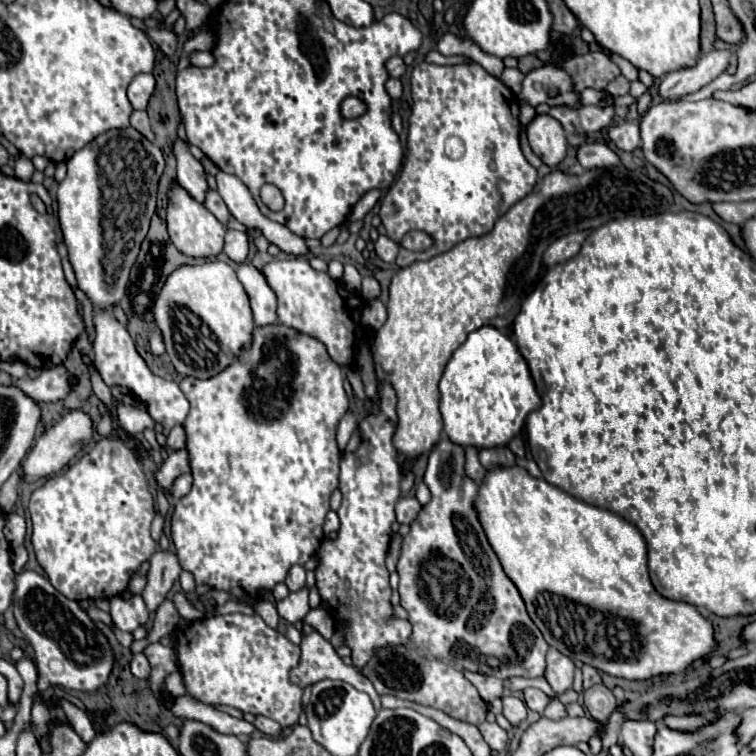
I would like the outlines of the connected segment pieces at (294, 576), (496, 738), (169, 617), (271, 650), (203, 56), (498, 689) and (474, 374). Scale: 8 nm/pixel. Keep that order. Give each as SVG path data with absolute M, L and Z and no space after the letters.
M292 565L286 575L286 585L290 591L298 591L306 583L306 569L302 565Z
M480 723L478 725L482 731L484 741L490 745L490 749L494 751L504 751L508 745L508 733L498 725L498 723Z
M166 599L158 609L154 617L152 631L144 639L134 641L130 647L132 654L142 652L150 643L159 642L164 635L172 633L178 623L178 611L170 599Z
M230 613L212 615L204 621L178 629L174 637L186 693L202 703L230 705L242 713L270 717L284 729L294 727L302 709L302 687L290 681L290 669L298 665L300 647L268 627L260 615Z
M192 51L190 63L196 67L210 67L210 65L214 65L214 57L210 51Z
M466 671L466 679L468 679L470 683L474 683L474 687L478 689L480 697L482 697L486 703L502 697L502 693L504 693L504 685L506 685L506 683L504 683L502 679L498 679L498 677L484 677L484 675L468 673L468 671Z
M492 325L468 333L466 341L452 353L440 379L440 393L444 433L462 447L506 445L520 433L526 415L542 405L526 359L516 343Z

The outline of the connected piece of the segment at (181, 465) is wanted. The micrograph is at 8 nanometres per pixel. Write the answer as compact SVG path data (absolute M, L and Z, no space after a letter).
M180 449L180 451L172 451L166 459L162 459L162 463L160 463L160 467L156 469L154 477L156 477L156 483L158 483L164 491L170 491L174 479L180 477L182 473L188 473L188 471L190 471L188 453L186 453L186 449Z

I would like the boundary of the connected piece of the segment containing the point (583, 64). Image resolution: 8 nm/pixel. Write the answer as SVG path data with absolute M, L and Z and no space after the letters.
M604 53L572 57L562 65L562 69L570 75L576 93L584 91L586 87L606 89L606 85L620 75L618 65Z

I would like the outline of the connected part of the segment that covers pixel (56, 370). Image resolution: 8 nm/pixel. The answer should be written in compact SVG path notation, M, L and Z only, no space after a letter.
M62 365L42 369L36 379L16 379L14 385L34 401L60 401L72 391L70 373Z

